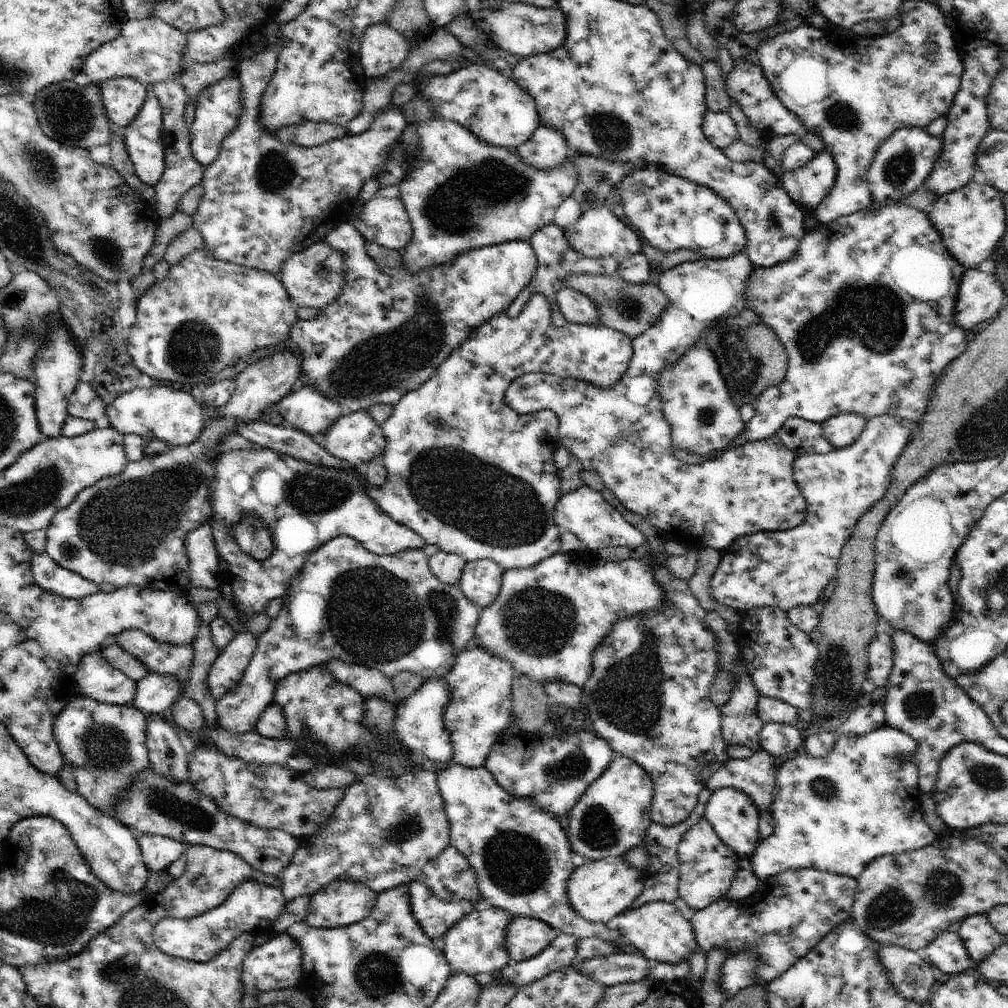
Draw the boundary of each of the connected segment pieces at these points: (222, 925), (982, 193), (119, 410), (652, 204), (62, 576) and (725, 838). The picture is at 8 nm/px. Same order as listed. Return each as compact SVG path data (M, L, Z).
M257 881L242 883L216 908L191 919L164 917L154 925L153 939L162 952L186 960L207 963L218 958L239 936L246 933L271 932L272 926L285 909L287 900L282 889L263 885Z
M976 178L962 188L937 198L928 218L942 239L948 254L965 270L976 269L993 252L1006 230L1005 208L1002 192Z
M170 387L136 388L106 407L110 424L121 435L140 435L145 441L165 440L172 446L192 444L206 424L201 402L193 394Z
M644 165L642 168L636 167L631 175L620 182L618 189L625 216L630 218L635 230L640 232L650 252L658 256L686 248L699 252L706 256L705 258L710 256L710 259L719 259L734 256L745 250L746 233L736 218L734 209L707 186L665 173L659 165Z
M34 553L31 566L35 581L44 590L65 596L71 599L81 599L98 592L98 585L86 580L76 571L72 572L57 562L54 562L48 553Z
M730 787L714 791L704 811L704 818L708 819L722 842L735 850L740 859L752 857L758 843L762 840L759 833L759 815L759 810L753 805L749 796Z

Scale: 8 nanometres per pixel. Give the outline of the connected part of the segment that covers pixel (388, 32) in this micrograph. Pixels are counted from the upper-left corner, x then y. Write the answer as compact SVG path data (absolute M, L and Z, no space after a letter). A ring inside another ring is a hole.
M380 22L370 25L361 42L361 63L366 78L386 76L400 66L413 44L401 37L387 24Z

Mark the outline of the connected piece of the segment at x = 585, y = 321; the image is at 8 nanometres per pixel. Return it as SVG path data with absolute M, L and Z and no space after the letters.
M566 287L558 292L557 303L566 322L593 327L602 326L598 304L588 295Z

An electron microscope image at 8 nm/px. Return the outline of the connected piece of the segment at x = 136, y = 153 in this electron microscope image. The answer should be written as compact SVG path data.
M148 86L145 103L142 105L138 116L135 116L134 120L126 127L126 134L123 139L131 162L134 165L135 173L149 187L155 187L158 184L165 169L165 154L161 137L162 125L160 101L153 93L153 86Z

